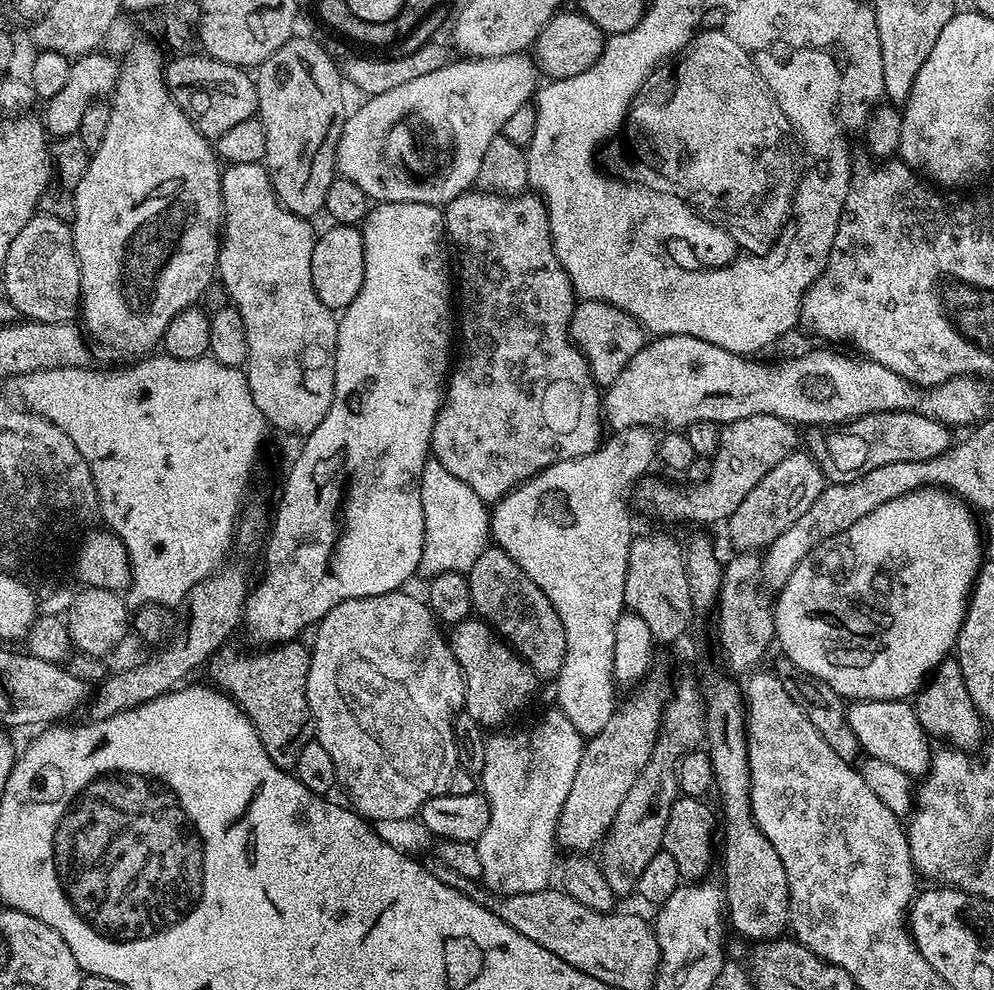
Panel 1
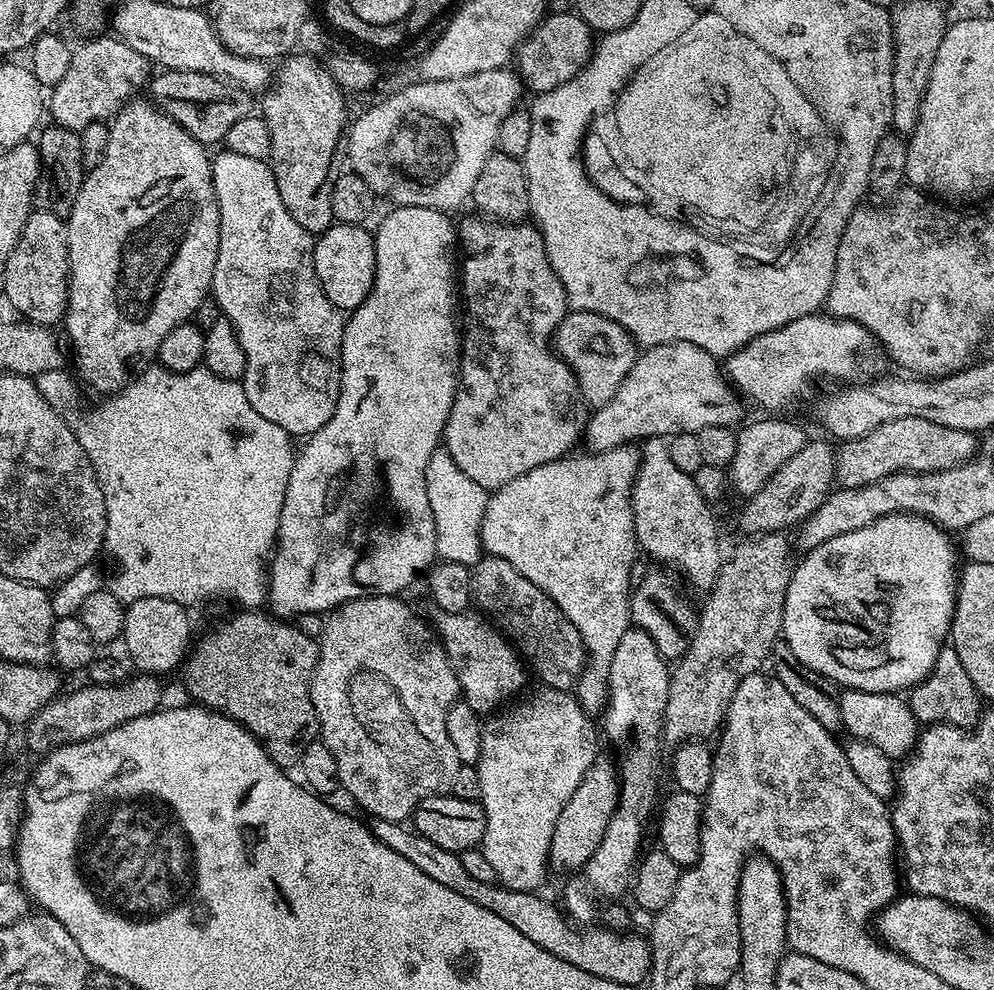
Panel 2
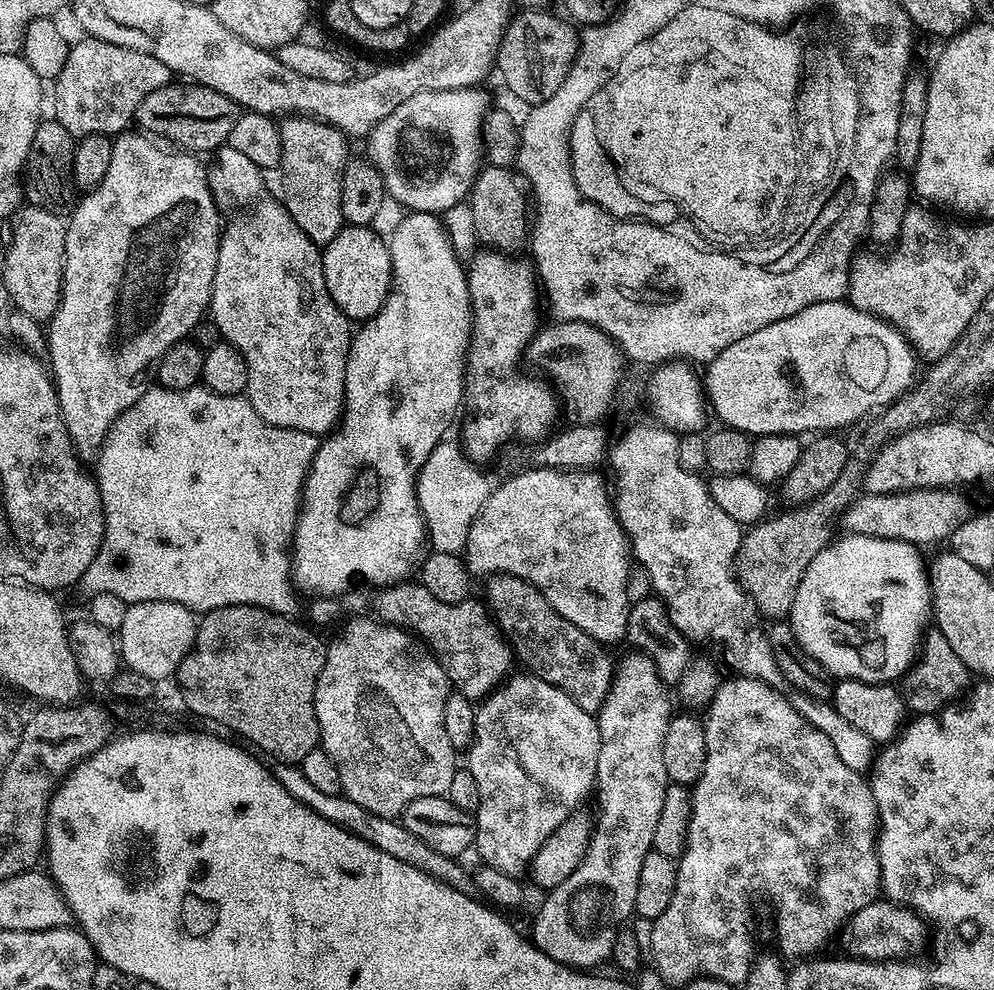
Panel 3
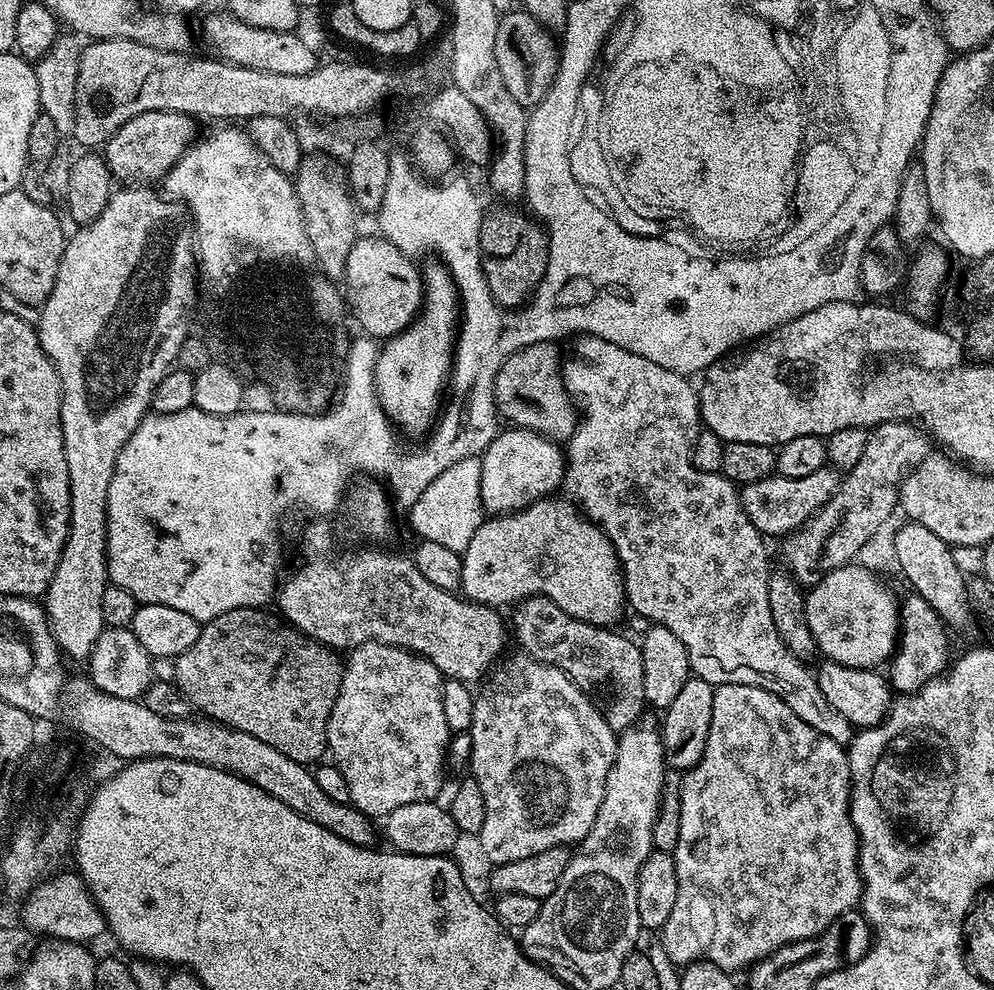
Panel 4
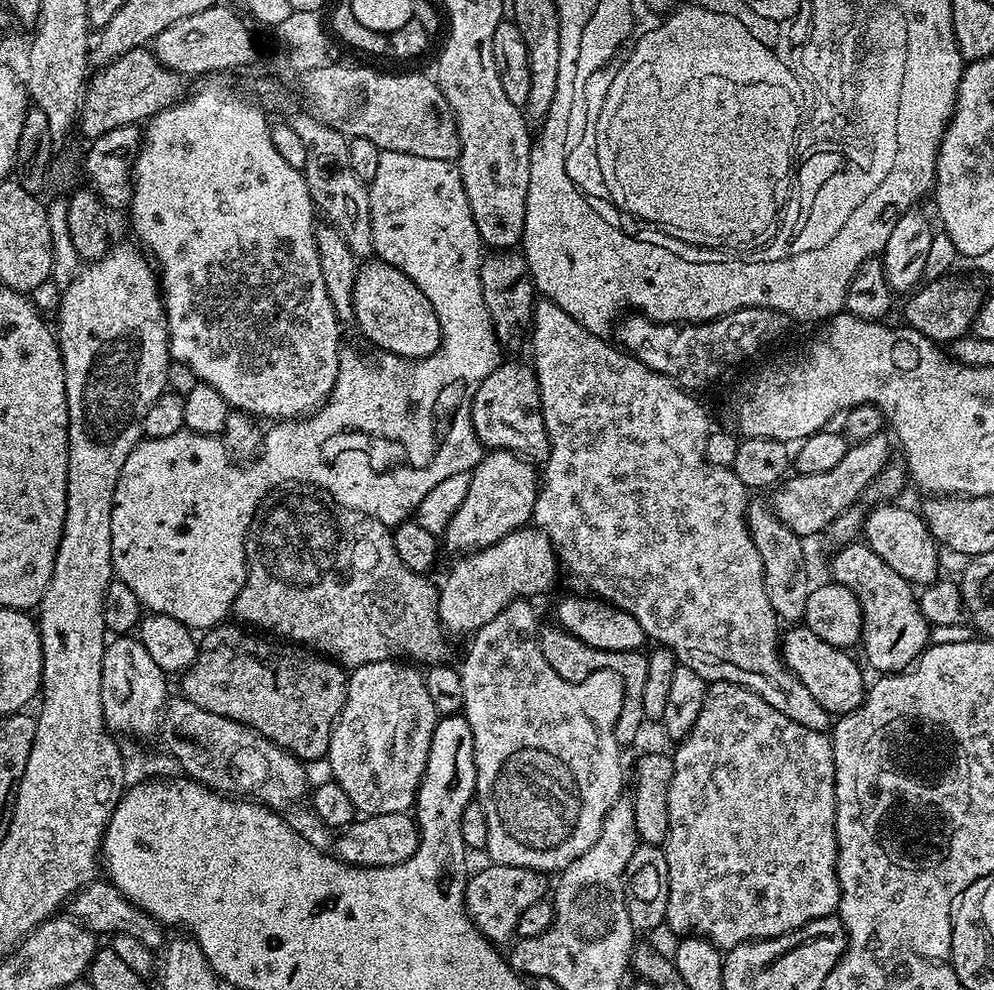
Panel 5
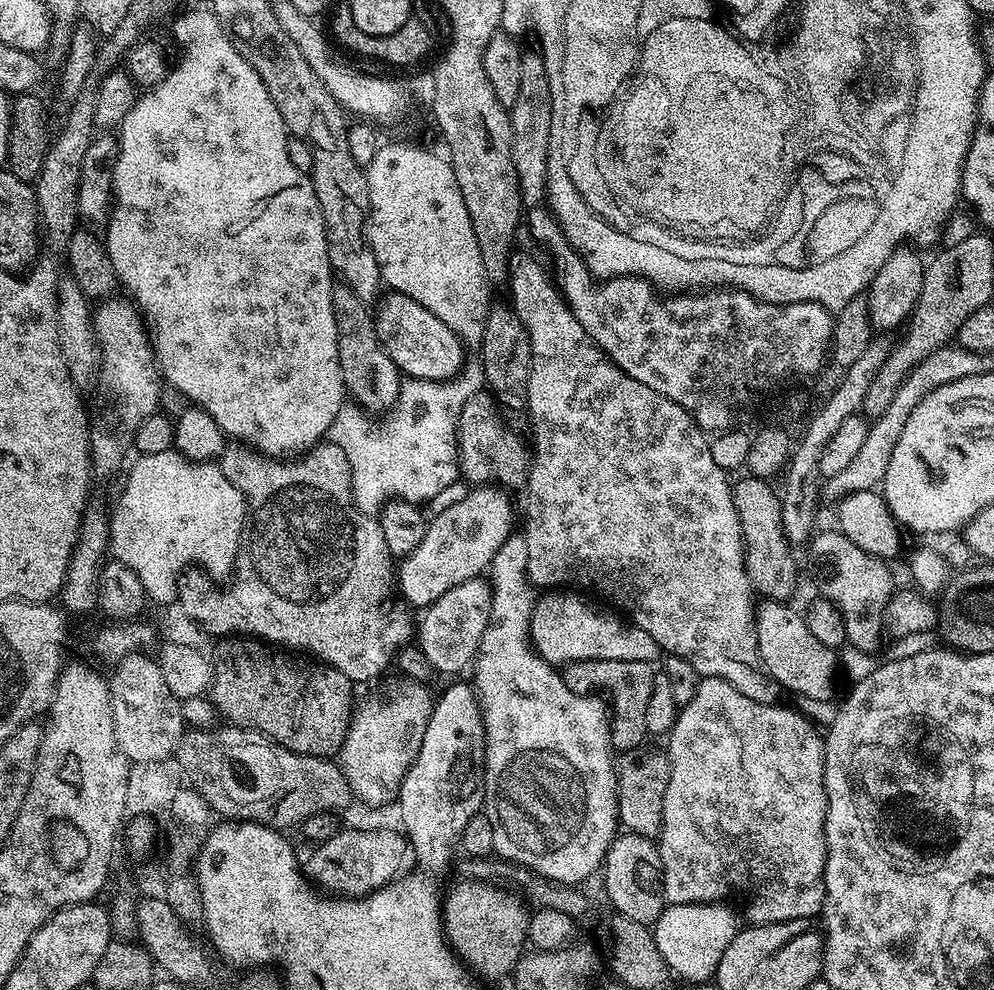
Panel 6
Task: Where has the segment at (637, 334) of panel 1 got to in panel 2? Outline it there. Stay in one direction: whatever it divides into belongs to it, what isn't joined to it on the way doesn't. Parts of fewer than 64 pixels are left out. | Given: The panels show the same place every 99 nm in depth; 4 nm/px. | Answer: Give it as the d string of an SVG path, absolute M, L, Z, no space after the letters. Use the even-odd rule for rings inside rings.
M572 310L556 327L554 351L576 375L576 387L583 403L585 400L593 409L598 409L614 398L618 386L622 386L622 378L630 374L638 355L638 345L618 322L602 314Z

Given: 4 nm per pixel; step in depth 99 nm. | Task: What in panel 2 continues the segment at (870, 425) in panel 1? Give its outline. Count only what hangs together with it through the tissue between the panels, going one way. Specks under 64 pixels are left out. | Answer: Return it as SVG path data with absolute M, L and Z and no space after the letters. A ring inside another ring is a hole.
M894 418L890 422L882 422L870 434L857 440L845 440L836 452L835 483L841 488L865 488L883 476L892 476L895 472L937 472L943 468L959 468L961 464L971 460L978 452L978 440L966 430L950 430L950 426L938 426L938 422L926 422L926 418Z

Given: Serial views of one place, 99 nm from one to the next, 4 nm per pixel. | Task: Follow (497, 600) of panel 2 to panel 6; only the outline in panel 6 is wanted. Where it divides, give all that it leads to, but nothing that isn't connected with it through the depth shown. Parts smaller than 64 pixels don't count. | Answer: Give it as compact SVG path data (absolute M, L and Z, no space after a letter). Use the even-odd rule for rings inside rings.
M573 660L572 663L563 665L562 675L570 690L583 696L598 691L608 692L607 699L614 713L610 720L612 747L617 753L634 750L645 743L644 739L649 735L646 730L646 705L650 702L654 678L658 675L657 669L652 664L621 660Z

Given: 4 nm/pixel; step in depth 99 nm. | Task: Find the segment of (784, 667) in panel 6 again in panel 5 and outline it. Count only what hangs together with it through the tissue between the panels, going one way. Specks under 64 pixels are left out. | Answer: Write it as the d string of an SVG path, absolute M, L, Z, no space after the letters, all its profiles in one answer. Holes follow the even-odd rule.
M792 626L783 633L780 642L780 655L784 657L784 665L791 670L810 690L811 696L816 699L833 717L839 718L847 712L853 712L864 701L866 680L864 684L865 669L856 665L851 651L830 646L830 642L818 638L814 630L806 626Z

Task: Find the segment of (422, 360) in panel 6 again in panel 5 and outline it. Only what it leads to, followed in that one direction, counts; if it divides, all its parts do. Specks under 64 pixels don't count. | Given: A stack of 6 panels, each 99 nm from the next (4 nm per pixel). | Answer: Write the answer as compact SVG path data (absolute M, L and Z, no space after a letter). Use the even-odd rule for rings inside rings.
M379 258L369 259L361 263L356 270L354 278L354 312L355 327L360 327L360 332L372 344L377 344L384 352L393 352L393 357L403 358L405 361L424 360L430 354L440 349L440 323L434 314L434 306L430 306L430 298L414 286L414 282L405 272L390 266Z

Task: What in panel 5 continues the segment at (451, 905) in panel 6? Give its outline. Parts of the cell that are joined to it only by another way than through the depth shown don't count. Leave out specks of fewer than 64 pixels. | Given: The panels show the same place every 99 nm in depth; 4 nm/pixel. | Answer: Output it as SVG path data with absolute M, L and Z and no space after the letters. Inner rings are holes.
M491 862L485 865L485 868L480 868L477 872L475 869L469 875L468 885L464 891L464 905L476 929L493 944L504 946L504 943L507 945L516 936L516 923L522 910L534 906L534 902L549 895L550 880L545 873L522 866L506 866Z

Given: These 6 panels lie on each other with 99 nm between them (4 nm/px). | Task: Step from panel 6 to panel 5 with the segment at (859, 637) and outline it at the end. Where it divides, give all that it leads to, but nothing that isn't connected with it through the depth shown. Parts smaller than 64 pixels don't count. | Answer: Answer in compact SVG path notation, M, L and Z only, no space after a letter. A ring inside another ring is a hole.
M853 542L837 547L835 551L836 553L832 556L831 579L835 583L841 584L846 590L850 590L858 598L864 623L862 649L864 648L864 656L868 659L867 667L869 669L872 667L876 674L902 672L906 668L911 668L930 644L930 623L922 614L913 585L909 584L906 578L902 578L902 574L898 574L898 570L890 570L890 566L886 566L886 562L882 562L882 558L878 558L878 554L874 554L874 550L869 548L867 543Z

